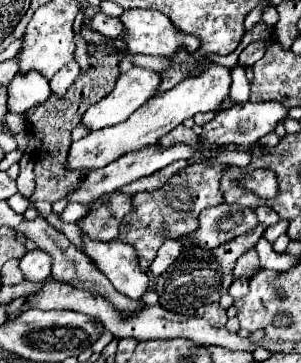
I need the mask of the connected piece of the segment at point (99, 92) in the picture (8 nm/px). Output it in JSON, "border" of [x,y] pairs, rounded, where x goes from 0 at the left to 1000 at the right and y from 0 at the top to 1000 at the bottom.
{"border":[[[365,146],[346,152],[339,163],[319,163],[299,174],[299,190],[286,201],[266,201],[266,212],[233,234],[233,245],[206,262],[206,267],[179,267],[166,262],[140,289],[120,289],[113,300],[93,300],[80,311],[80,328],[93,333],[93,361],[133,388],[126,399],[126,433],[113,444],[113,477],[120,477],[120,521],[106,537],[106,559],[113,554],[193,554],[213,548],[219,532],[233,532],[233,521],[246,521],[246,510],[259,510],[259,499],[272,499],[272,488],[286,488],[292,471],[259,477],[252,466],[219,466],[219,421],[239,399],[239,355],[272,333],[272,311],[286,311],[286,300],[326,278],[339,278],[339,267],[352,267],[352,256],[365,256],[385,234],[385,218],[399,212],[392,179],[399,179],[405,152],[399,146]]]}

